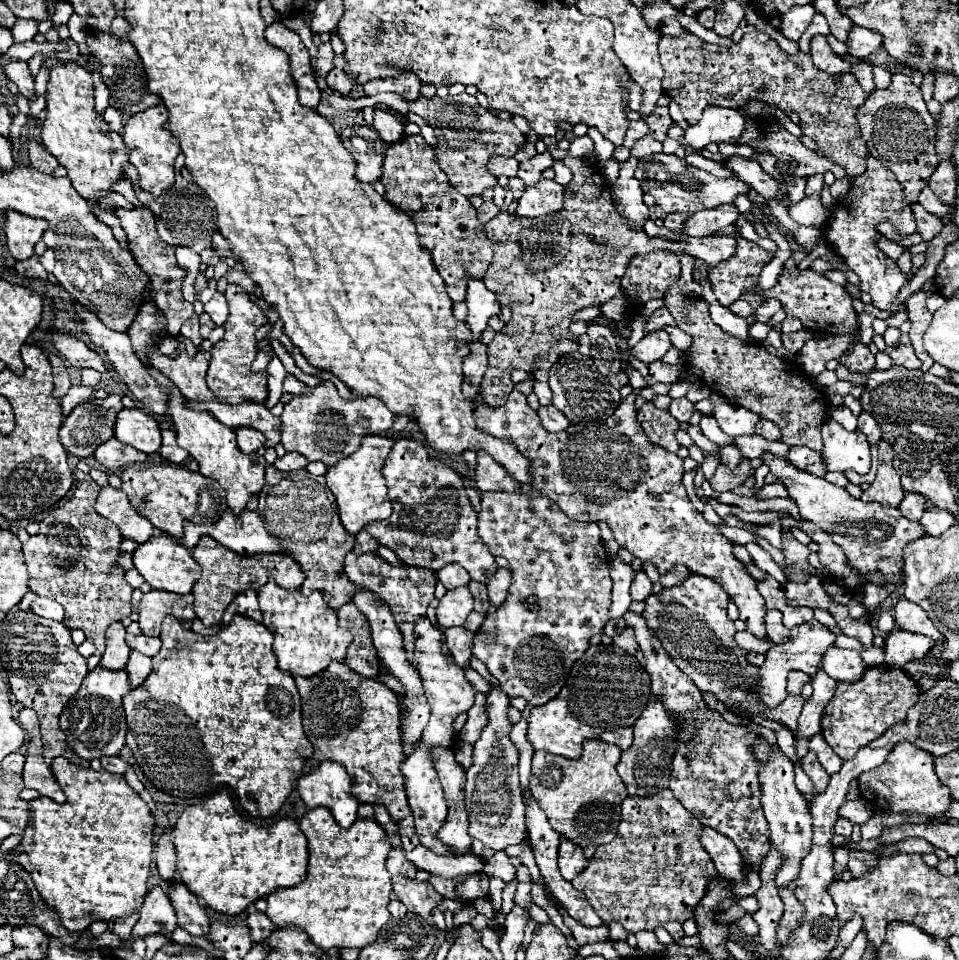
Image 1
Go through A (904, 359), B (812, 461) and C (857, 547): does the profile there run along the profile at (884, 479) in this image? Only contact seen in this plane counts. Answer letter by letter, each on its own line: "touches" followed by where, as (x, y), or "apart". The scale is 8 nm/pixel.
A: apart
B: apart
C: touches (879, 503)

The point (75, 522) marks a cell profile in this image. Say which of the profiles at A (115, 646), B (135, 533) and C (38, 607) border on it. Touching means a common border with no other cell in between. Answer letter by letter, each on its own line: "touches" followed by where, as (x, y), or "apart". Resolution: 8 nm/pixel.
A: touches (104, 635)
B: touches (104, 517)
C: touches (56, 602)

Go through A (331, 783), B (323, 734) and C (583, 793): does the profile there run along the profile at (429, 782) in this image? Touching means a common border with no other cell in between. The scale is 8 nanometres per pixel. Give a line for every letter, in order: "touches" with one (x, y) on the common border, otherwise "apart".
A: apart
B: touches (404, 785)
C: apart

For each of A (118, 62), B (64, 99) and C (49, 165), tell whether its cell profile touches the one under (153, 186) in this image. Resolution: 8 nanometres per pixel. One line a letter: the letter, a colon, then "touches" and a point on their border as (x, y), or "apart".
A: touches (145, 110)
B: touches (126, 147)
C: apart

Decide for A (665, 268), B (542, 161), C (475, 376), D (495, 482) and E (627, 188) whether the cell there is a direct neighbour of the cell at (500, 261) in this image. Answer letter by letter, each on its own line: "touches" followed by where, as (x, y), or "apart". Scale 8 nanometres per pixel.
A: touches (643, 253)
B: touches (550, 155)
C: touches (484, 372)
D: touches (499, 406)
E: touches (619, 212)

